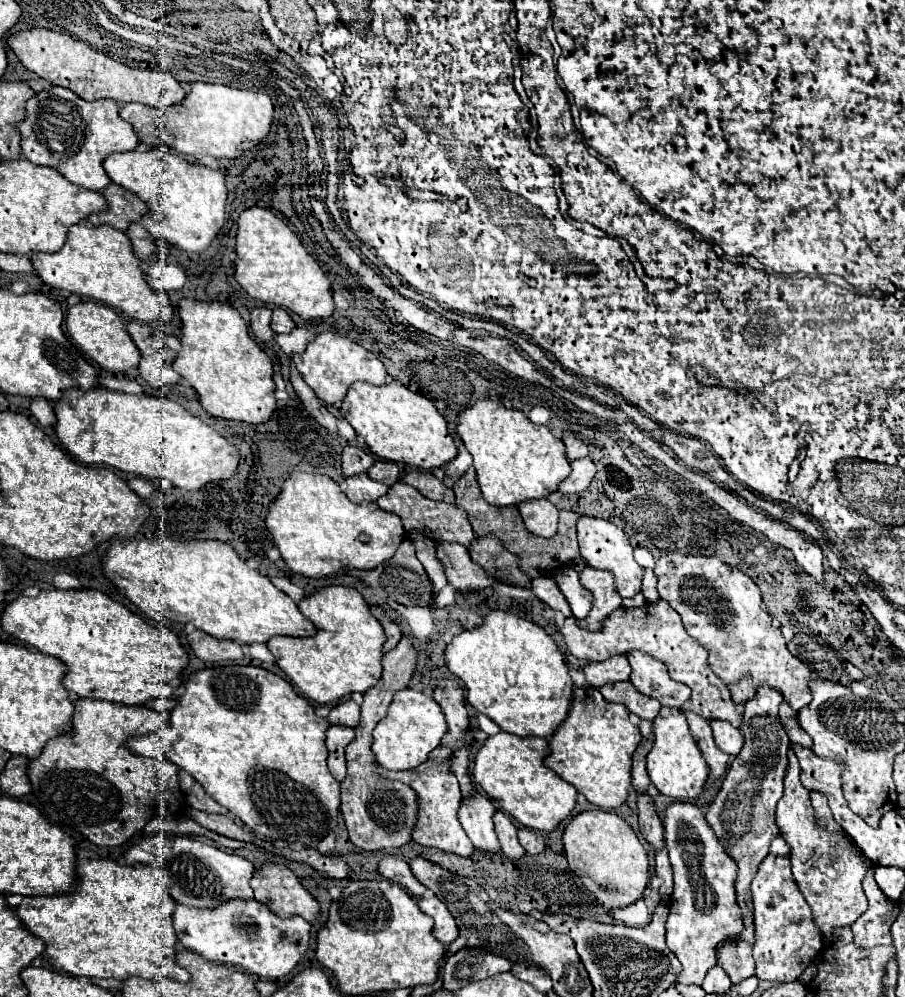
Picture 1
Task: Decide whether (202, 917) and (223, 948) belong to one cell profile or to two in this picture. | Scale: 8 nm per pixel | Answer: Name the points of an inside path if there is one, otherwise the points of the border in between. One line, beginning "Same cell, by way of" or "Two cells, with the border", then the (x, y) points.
Same cell, by way of (196, 934), (220, 947)

